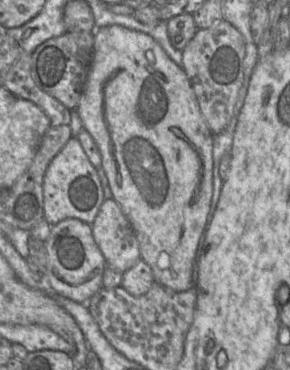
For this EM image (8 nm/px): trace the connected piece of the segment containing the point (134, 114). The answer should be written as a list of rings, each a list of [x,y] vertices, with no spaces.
[[[121,25],[101,27],[94,32],[93,57],[89,73],[76,108],[83,128],[97,144],[102,156],[104,169],[113,198],[131,223],[139,242],[141,259],[152,269],[155,282],[176,292],[184,292],[194,287],[193,267],[201,236],[206,228],[213,195],[213,133],[201,112],[194,89],[184,71],[163,50],[150,35],[128,29]]]

